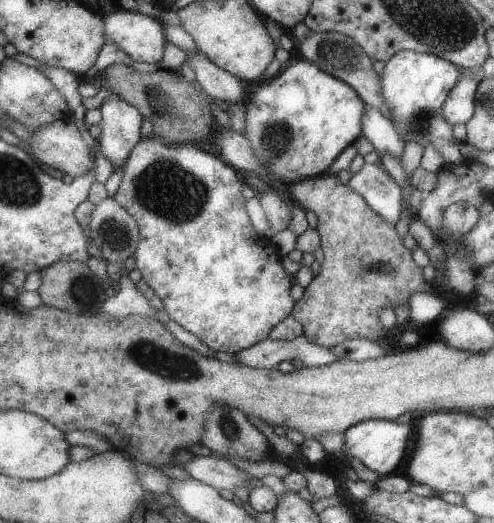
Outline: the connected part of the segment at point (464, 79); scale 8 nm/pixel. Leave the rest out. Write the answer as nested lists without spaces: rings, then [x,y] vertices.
[[[460,74],[441,107],[441,116],[447,124],[465,124],[475,108],[474,92],[477,80]]]

